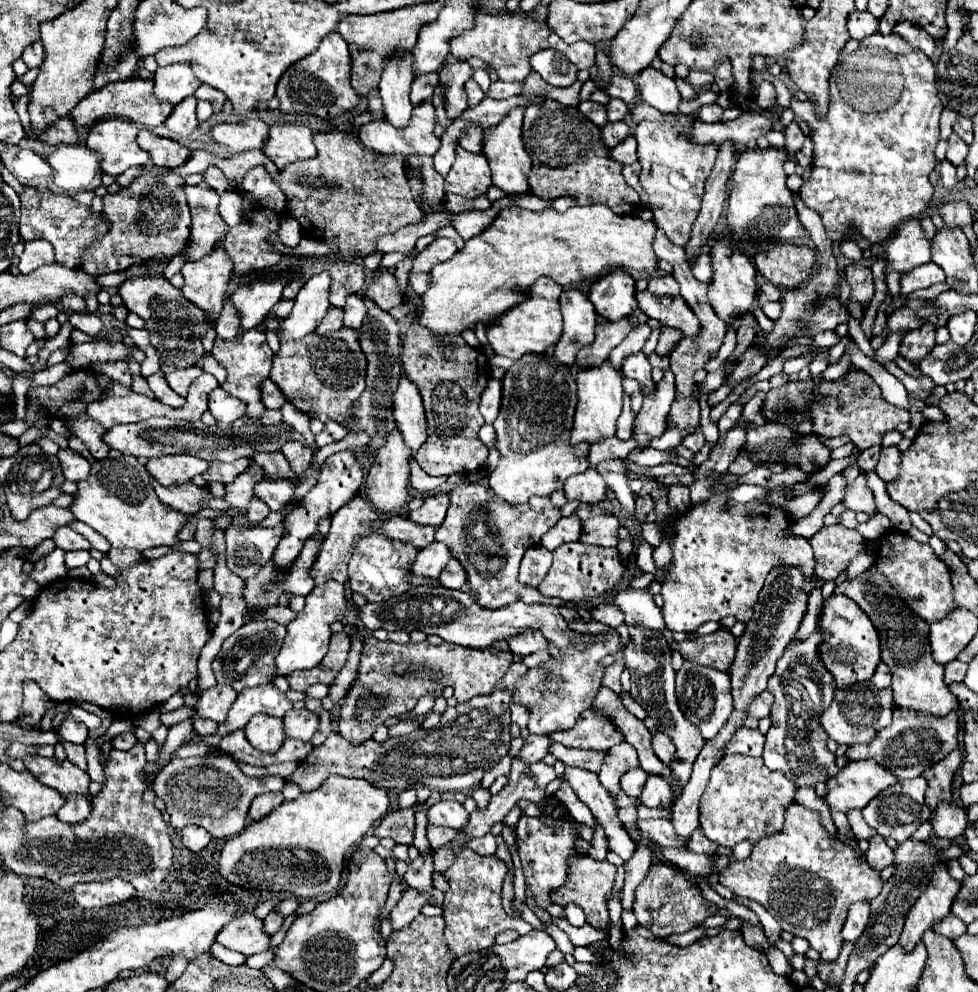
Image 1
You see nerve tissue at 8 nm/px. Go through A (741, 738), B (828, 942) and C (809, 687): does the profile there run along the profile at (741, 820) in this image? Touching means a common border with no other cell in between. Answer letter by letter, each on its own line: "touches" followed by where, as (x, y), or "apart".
A: touches (743, 754)
B: touches (779, 830)
C: touches (779, 770)

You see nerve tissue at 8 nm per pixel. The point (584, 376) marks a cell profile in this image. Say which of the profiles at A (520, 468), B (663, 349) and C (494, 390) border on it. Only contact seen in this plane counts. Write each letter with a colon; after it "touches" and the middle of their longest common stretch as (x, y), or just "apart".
A: touches (573, 417)
B: apart
C: apart

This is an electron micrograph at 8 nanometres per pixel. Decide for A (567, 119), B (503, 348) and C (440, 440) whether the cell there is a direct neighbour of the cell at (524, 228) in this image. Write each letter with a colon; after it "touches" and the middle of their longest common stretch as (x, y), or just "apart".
A: touches (608, 206)
B: touches (545, 277)
C: touches (427, 329)

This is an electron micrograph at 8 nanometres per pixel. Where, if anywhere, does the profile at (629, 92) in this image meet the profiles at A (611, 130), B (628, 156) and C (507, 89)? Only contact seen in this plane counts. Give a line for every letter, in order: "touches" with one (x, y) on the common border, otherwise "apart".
A: apart
B: apart
C: apart

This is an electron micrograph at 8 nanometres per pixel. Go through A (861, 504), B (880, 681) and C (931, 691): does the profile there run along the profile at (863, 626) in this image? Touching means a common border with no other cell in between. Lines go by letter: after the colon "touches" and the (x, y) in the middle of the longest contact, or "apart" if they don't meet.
A: apart
B: touches (874, 670)
C: touches (867, 617)

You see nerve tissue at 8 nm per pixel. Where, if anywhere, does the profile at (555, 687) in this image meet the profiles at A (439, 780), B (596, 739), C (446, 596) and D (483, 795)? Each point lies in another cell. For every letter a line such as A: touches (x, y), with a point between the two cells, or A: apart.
A: touches (515, 684)
B: touches (574, 723)
C: touches (578, 649)
D: apart

